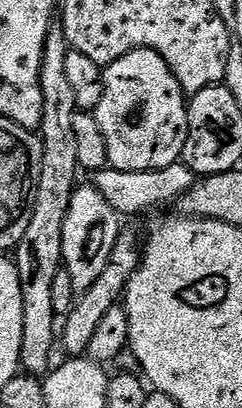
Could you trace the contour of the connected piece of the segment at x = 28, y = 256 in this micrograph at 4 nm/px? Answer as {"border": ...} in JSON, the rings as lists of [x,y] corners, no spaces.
{"border":[[[51,27],[44,42],[44,58],[40,62],[38,79],[40,90],[44,94],[40,129],[44,162],[40,166],[40,186],[36,190],[36,206],[32,206],[32,222],[28,222],[28,230],[24,230],[24,238],[16,249],[24,306],[24,330],[20,338],[21,367],[30,374],[45,373],[51,367],[50,355],[53,354],[54,348],[56,352],[56,320],[54,324],[56,313],[52,306],[52,286],[56,282],[56,274],[64,268],[62,263],[64,218],[68,218],[74,190],[79,183],[80,157],[76,147],[74,116],[80,110],[76,106],[76,93],[72,90],[68,73],[64,71],[66,59],[71,51],[70,43],[66,41],[61,27]]]}

